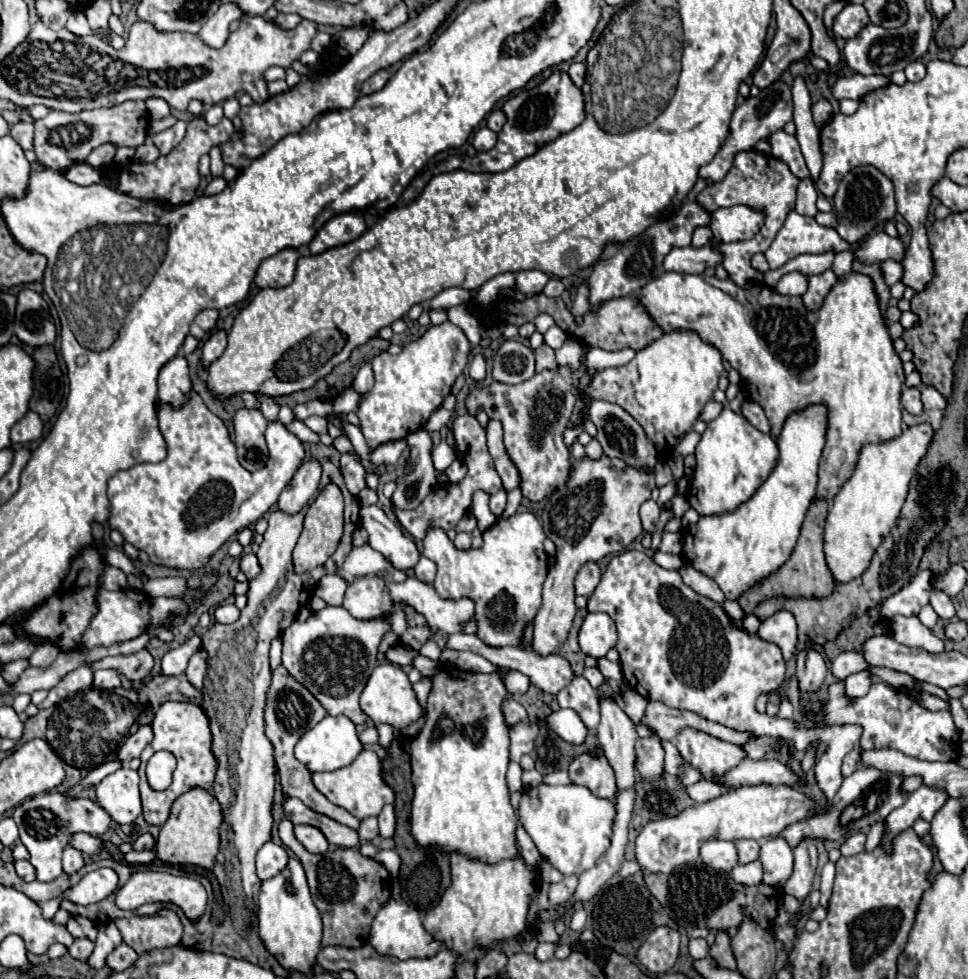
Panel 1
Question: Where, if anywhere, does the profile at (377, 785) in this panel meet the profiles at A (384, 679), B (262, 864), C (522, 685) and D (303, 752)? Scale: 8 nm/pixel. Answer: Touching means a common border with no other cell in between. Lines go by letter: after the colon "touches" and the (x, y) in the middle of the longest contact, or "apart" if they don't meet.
A: apart
B: apart
C: apart
D: touches (340, 767)

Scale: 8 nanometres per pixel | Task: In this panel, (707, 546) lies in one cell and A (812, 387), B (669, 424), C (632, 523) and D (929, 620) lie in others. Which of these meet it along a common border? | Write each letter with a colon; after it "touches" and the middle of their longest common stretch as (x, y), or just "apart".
A: touches (825, 435)
B: apart
C: apart
D: apart

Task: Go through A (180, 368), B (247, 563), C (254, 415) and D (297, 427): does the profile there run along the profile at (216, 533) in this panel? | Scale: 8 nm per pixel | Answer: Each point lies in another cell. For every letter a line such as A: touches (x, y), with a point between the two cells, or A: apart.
A: touches (174, 407)
B: apart
C: touches (267, 456)
D: touches (293, 433)

